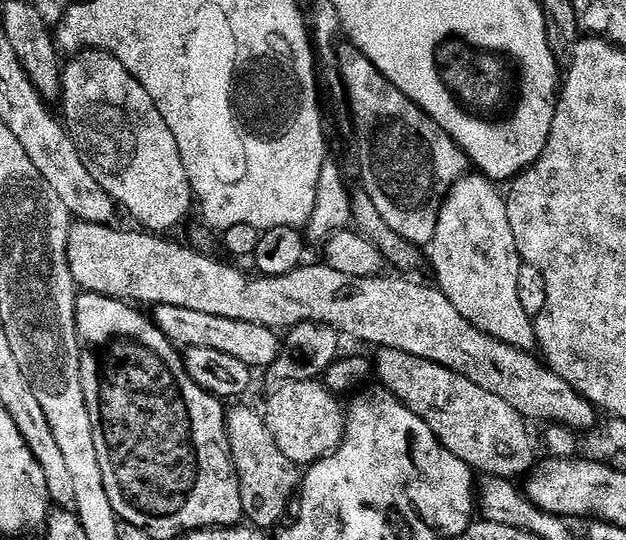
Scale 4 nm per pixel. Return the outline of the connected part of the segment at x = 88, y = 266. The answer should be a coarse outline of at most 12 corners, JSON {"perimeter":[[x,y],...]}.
{"perimeter":[[77,221],[81,291],[277,332],[318,322],[438,364],[526,420],[598,411],[439,288],[325,264],[247,278],[151,232]]}

